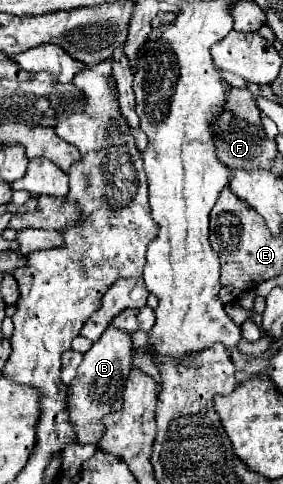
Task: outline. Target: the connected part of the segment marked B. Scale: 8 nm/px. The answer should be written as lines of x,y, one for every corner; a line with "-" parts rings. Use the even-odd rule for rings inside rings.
108,327
104,331
102,341
96,341
92,349
84,353
82,365
68,387
68,409
78,435
78,443
96,445
102,439
104,433
102,417
108,415
114,403
122,397
126,377
132,369
132,355
134,355
134,345
130,333
120,331
116,327

